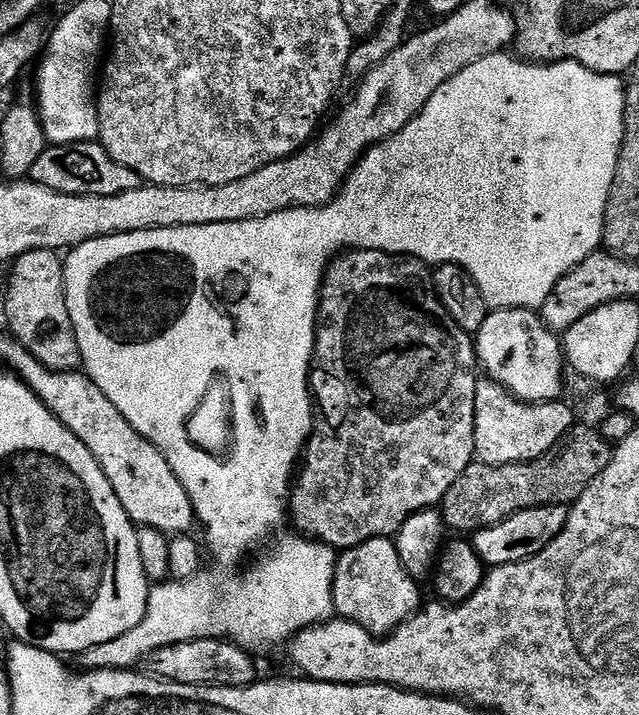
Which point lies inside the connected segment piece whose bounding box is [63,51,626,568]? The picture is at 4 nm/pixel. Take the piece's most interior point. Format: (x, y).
(506, 172)

